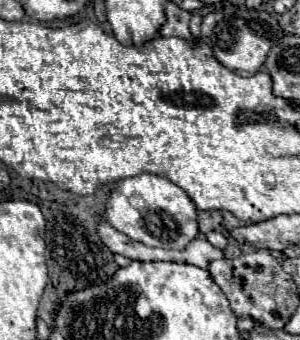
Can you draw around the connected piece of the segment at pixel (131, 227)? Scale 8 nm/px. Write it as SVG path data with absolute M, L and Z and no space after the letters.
M155 174L121 180L107 200L105 218L115 230L145 246L183 250L199 234L195 202L179 186Z

